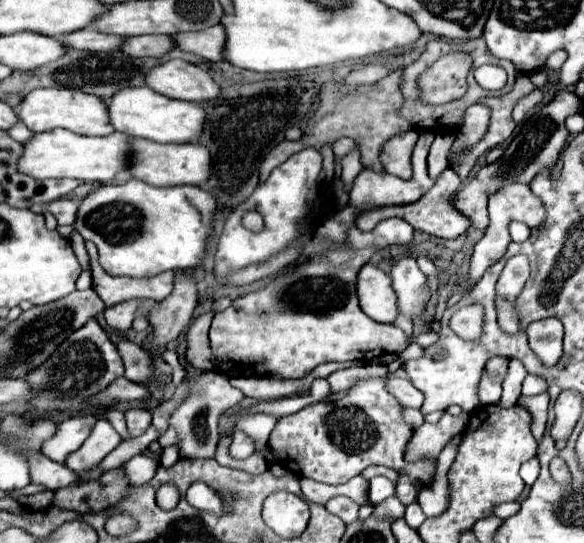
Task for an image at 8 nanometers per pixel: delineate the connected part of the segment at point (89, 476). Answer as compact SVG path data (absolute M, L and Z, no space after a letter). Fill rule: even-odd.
M99 419L97 425L93 427L93 433L89 435L89 439L81 445L79 451L75 451L69 459L67 459L67 467L73 469L75 473L79 473L83 477L83 481L95 481L101 477L101 467L99 463L103 461L103 457L113 451L117 445L121 443L119 433L111 427L111 423L107 419Z

